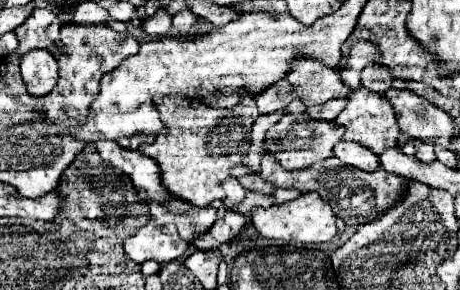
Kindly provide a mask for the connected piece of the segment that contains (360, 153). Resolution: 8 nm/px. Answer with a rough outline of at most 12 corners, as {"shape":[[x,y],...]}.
{"shape":[[341,141],[335,157],[361,171],[377,171],[377,155],[357,143]]}

